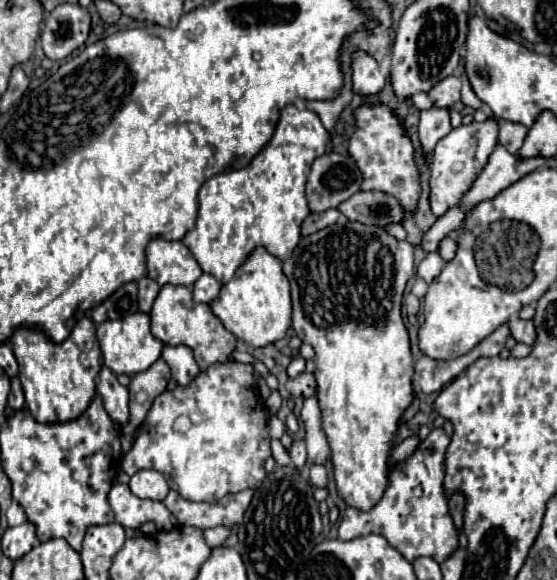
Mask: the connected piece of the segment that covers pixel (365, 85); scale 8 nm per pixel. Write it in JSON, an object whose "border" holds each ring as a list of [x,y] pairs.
{"border":[[[356,50],[352,52],[352,84],[354,92],[366,96],[366,94],[378,94],[384,88],[384,76],[380,72],[378,62],[366,52]]]}

